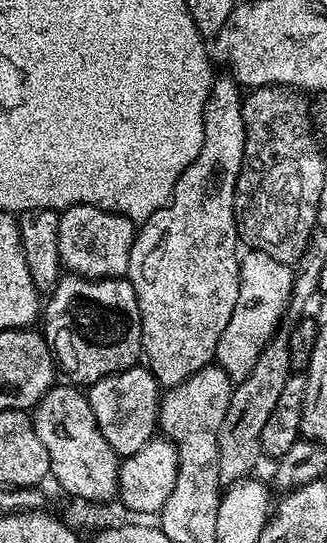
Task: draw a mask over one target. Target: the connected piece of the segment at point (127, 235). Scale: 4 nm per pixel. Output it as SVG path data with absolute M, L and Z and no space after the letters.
M76 204L60 213L58 254L61 267L66 273L83 276L86 280L111 280L121 278L129 271L129 255L135 235L134 221L119 212L109 212L105 208L96 208L90 204Z

